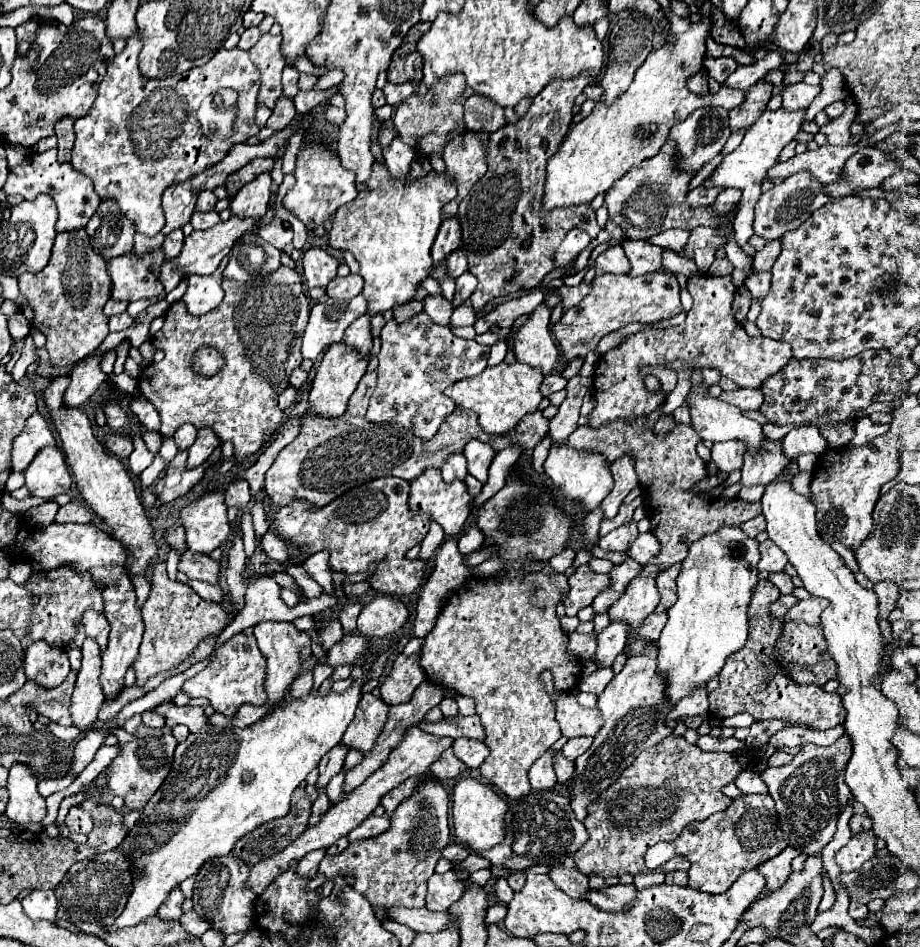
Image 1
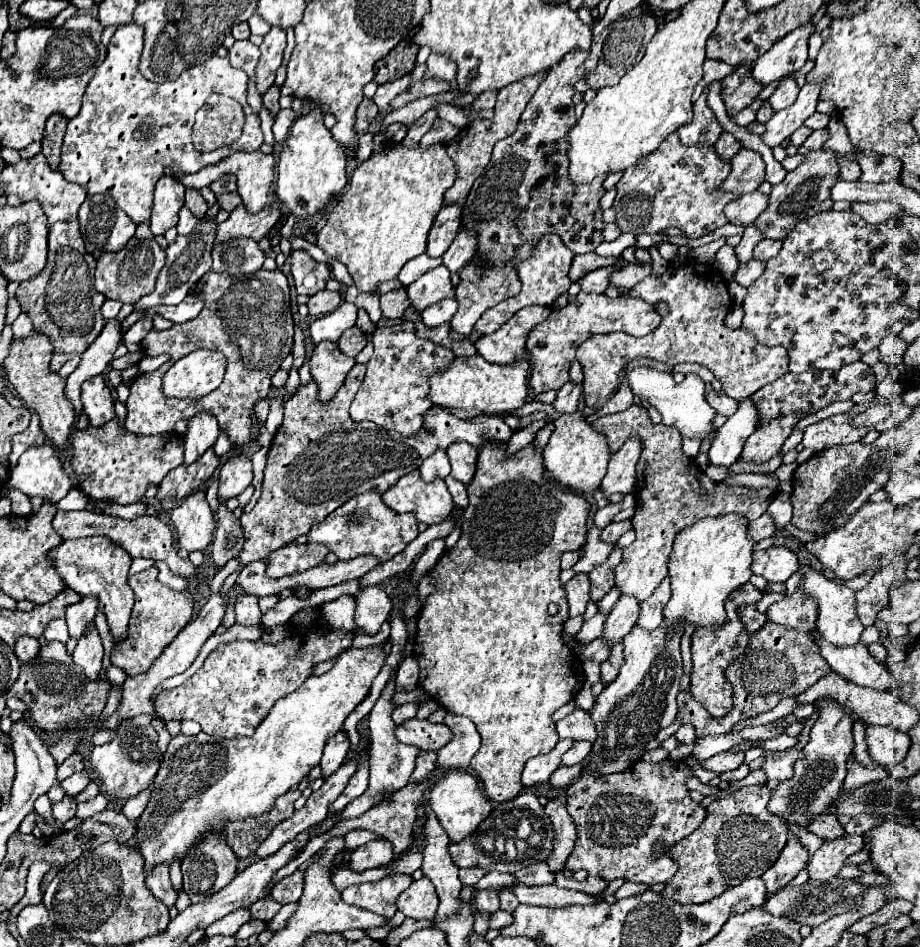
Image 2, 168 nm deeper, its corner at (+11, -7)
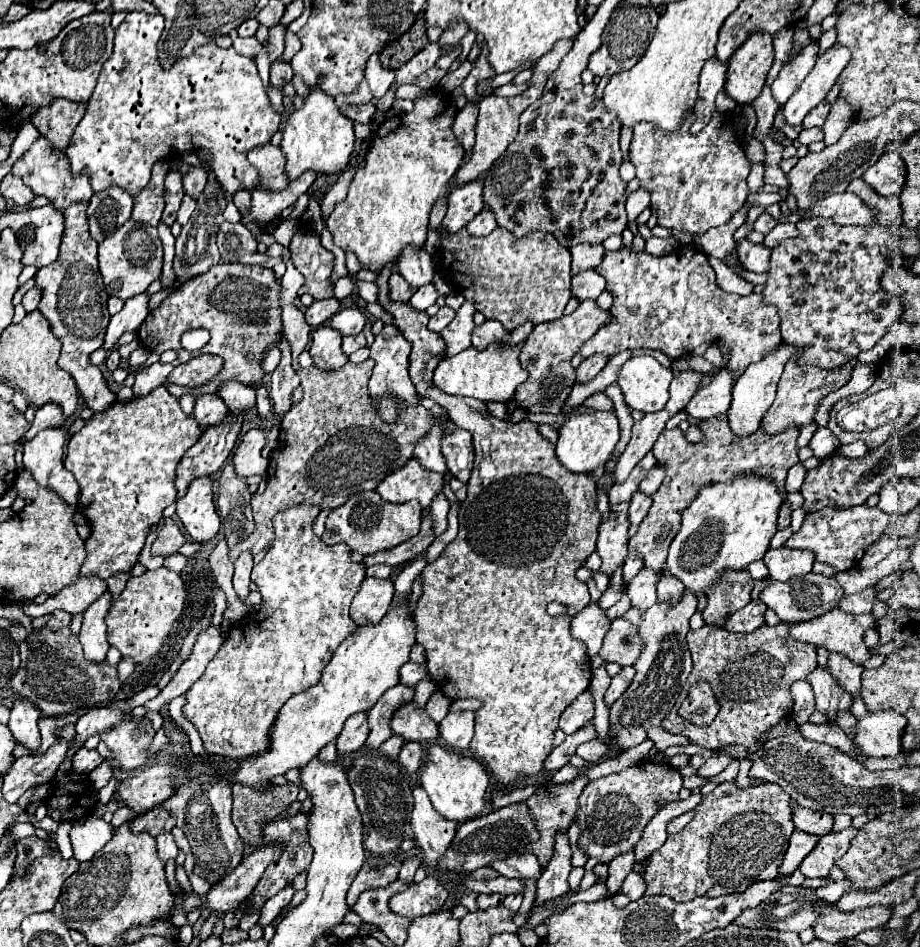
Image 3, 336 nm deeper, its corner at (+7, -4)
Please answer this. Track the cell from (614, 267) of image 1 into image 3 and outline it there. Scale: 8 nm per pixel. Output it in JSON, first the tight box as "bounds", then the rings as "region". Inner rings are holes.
{"bounds":[570,244,604,274],"region":[[[578,244],[578,246],[570,248],[570,254],[572,254],[572,274],[578,274],[578,272],[584,272],[584,270],[596,268],[600,264],[604,248],[600,244],[598,246]]]}

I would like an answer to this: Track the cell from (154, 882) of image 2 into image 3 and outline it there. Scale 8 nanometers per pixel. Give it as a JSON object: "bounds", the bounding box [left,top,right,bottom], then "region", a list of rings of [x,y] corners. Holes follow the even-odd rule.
{"bounds":[156,832,178,862],"region":[[[162,832],[156,836],[156,840],[158,840],[158,854],[160,854],[160,858],[164,858],[164,862],[178,856],[178,846],[174,842],[172,832]]]}

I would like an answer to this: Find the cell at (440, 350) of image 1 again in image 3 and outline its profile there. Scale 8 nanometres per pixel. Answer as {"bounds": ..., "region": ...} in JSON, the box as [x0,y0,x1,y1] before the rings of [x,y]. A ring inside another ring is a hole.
{"bounds":[368,326,420,422],"region":[[[384,326],[382,332],[376,336],[374,344],[370,346],[370,358],[374,358],[376,366],[372,370],[372,378],[368,382],[368,390],[372,396],[382,396],[384,400],[378,402],[376,410],[380,414],[380,418],[384,418],[386,422],[392,422],[392,418],[396,418],[398,410],[400,410],[400,402],[406,404],[418,404],[420,396],[416,394],[412,380],[408,376],[408,354],[410,354],[410,342],[402,338],[402,334],[392,326]]]}

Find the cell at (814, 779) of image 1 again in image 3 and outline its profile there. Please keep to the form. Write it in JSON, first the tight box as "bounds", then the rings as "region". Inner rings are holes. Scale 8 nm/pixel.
{"bounds":[806,668,852,722],"region":[[[816,668],[806,676],[808,684],[814,690],[816,696],[816,710],[828,714],[828,720],[834,722],[834,716],[842,710],[848,710],[852,706],[852,694],[848,694],[836,678],[830,674],[828,668]]]}

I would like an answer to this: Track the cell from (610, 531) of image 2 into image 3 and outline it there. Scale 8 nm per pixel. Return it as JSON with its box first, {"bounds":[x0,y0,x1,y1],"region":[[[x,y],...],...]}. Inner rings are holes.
{"bounds":[628,490,652,526],"region":[[[636,490],[636,492],[632,494],[632,502],[630,502],[630,510],[628,510],[630,524],[632,524],[632,526],[638,526],[638,524],[644,520],[644,516],[648,514],[650,506],[652,506],[652,498],[646,496],[646,494],[642,494],[640,490]]]}

